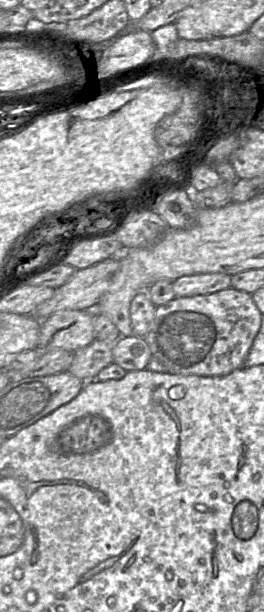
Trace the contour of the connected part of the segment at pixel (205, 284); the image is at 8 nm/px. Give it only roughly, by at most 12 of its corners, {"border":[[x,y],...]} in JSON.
{"border":[[207,273],[173,282],[176,298],[209,295],[231,287],[231,276]]}

